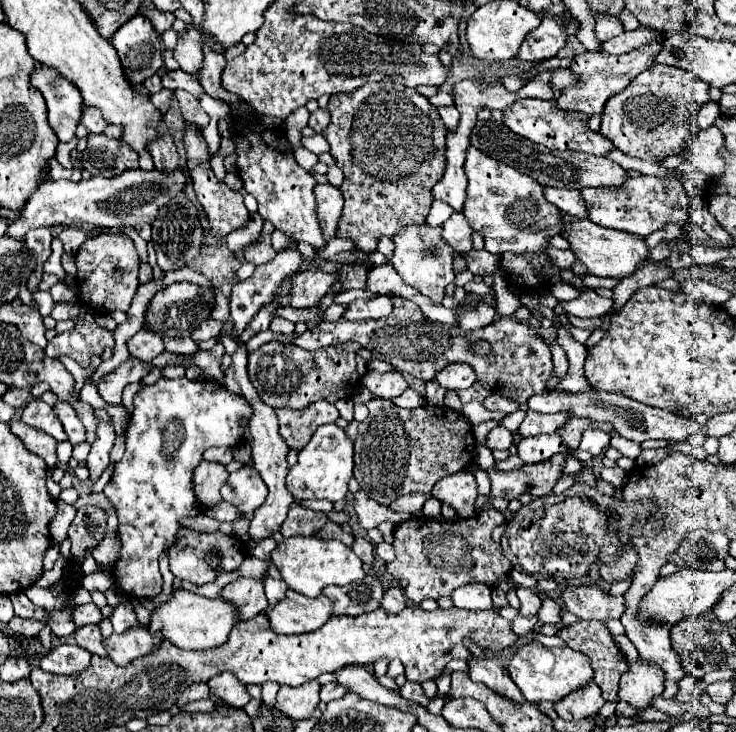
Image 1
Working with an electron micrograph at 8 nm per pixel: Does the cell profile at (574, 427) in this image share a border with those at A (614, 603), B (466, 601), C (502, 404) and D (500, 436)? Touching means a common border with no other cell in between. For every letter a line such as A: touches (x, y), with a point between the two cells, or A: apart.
A: apart
B: apart
C: apart
D: apart

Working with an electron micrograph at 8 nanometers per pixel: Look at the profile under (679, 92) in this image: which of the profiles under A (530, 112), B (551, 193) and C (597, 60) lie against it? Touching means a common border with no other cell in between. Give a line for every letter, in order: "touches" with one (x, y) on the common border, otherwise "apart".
A: touches (607, 139)
B: apart
C: touches (625, 86)

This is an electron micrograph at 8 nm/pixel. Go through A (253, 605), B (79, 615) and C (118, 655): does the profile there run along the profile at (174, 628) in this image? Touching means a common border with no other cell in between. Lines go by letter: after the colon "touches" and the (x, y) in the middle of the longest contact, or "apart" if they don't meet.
A: touches (232, 604)
B: apart
C: touches (152, 635)

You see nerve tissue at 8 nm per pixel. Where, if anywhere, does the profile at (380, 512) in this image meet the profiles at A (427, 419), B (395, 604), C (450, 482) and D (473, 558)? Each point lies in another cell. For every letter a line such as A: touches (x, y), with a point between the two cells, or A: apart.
A: touches (373, 499)
B: apart
C: apart
D: touches (405, 520)

